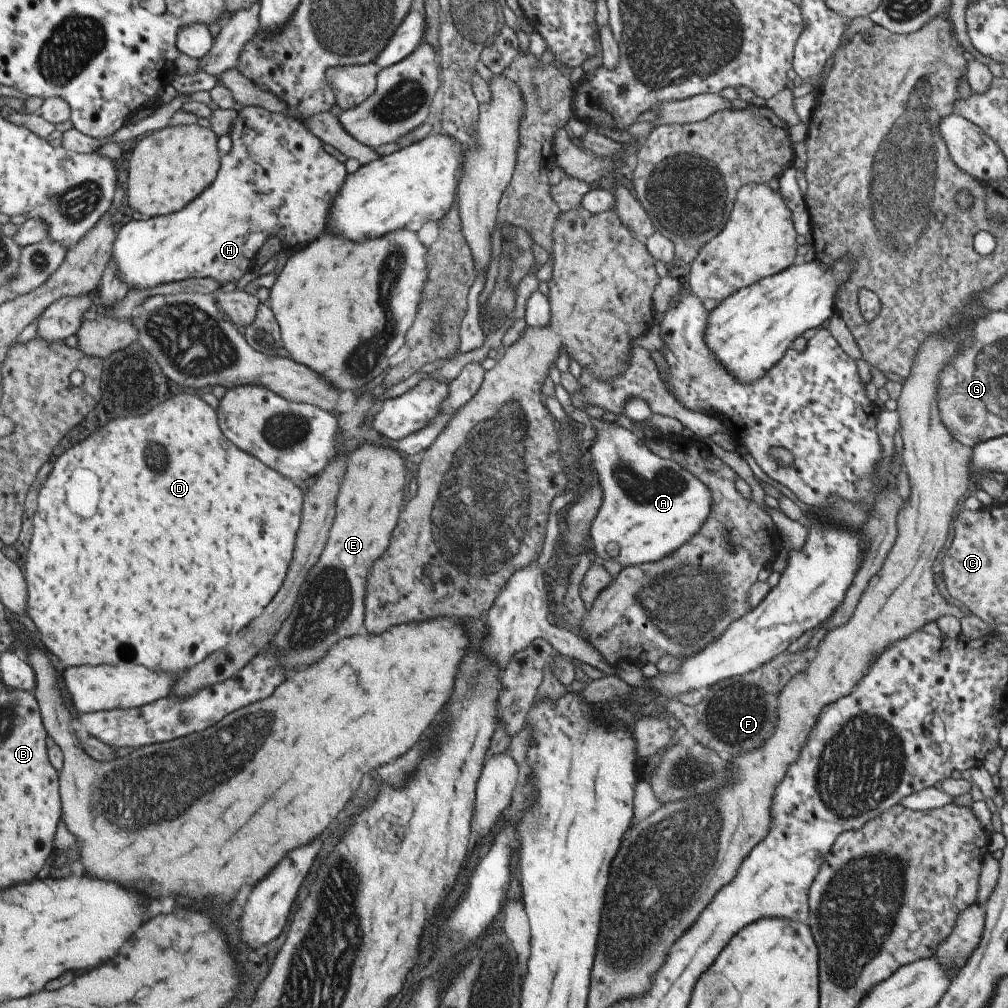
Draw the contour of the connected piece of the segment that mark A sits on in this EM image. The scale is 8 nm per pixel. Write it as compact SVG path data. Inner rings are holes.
M589 416L589 421L595 436L588 450L601 489L601 502L589 528L591 554L597 561L613 560L627 567L657 562L681 548L709 516L707 486L675 461L647 450L641 433L614 425L608 416Z

